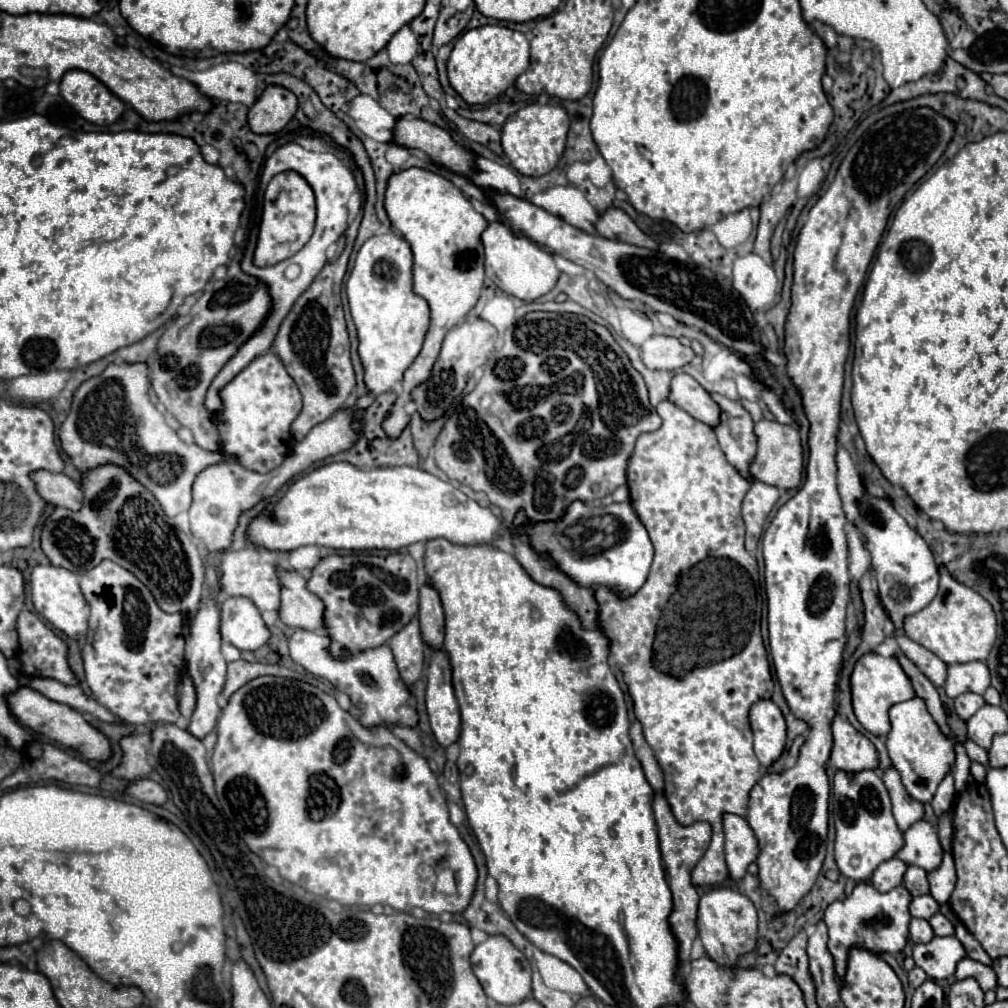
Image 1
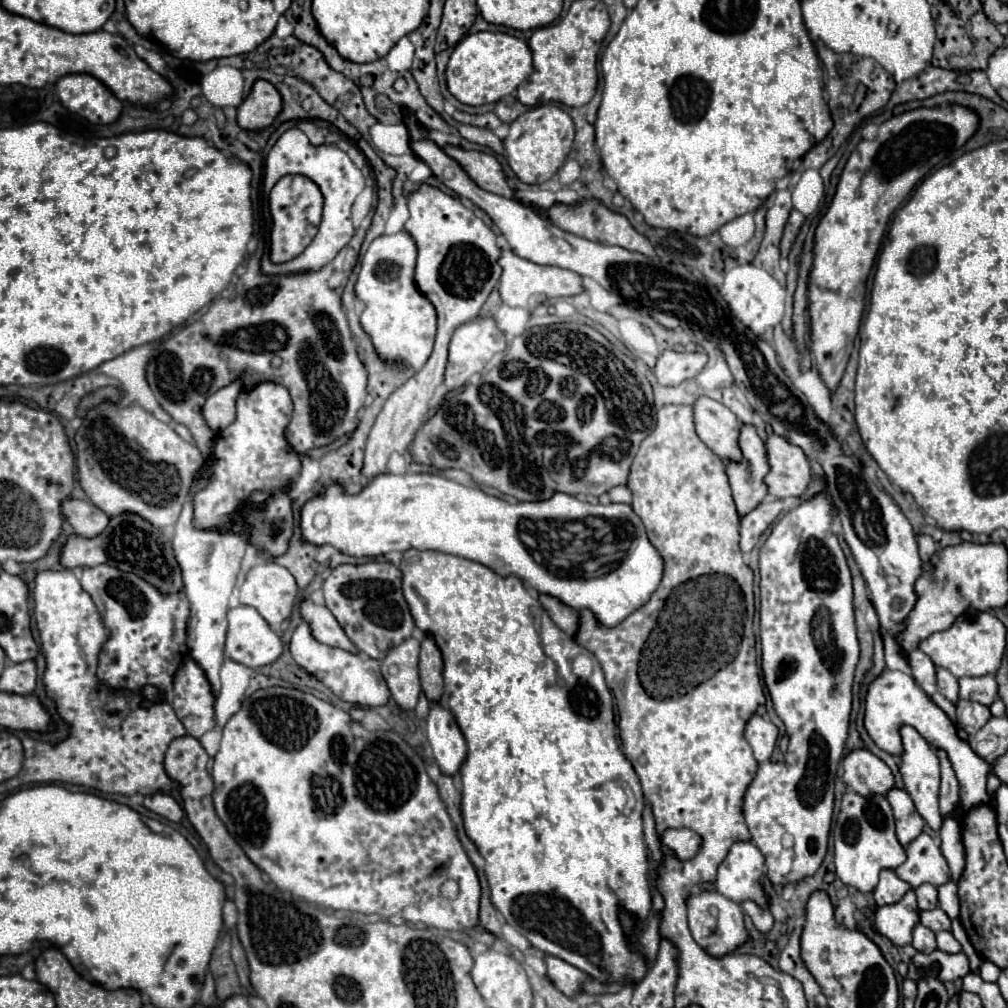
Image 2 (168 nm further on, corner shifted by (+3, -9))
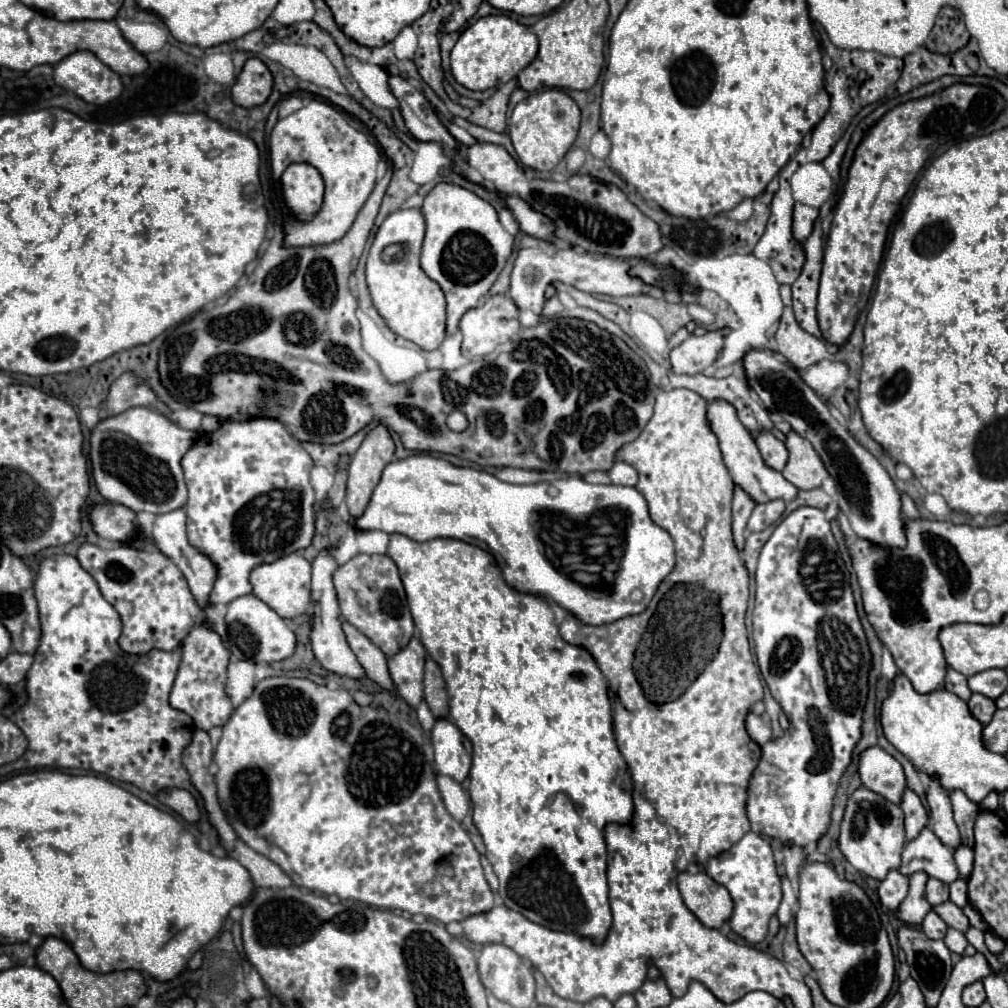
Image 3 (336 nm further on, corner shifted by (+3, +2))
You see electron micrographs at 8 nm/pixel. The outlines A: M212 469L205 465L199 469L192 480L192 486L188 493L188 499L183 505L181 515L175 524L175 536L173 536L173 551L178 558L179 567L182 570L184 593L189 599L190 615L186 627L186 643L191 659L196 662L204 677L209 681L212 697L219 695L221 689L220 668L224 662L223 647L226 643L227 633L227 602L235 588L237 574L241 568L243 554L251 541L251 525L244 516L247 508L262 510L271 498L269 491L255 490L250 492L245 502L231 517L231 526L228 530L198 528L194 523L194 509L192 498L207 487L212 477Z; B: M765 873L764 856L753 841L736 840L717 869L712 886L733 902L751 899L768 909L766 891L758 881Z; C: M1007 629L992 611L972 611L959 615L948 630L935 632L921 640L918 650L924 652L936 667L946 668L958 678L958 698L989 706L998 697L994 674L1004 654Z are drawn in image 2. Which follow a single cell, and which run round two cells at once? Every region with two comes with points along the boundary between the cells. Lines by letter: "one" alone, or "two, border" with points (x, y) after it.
A: one
B: one
C: two, border (993, 675), (963, 675), (958, 679)

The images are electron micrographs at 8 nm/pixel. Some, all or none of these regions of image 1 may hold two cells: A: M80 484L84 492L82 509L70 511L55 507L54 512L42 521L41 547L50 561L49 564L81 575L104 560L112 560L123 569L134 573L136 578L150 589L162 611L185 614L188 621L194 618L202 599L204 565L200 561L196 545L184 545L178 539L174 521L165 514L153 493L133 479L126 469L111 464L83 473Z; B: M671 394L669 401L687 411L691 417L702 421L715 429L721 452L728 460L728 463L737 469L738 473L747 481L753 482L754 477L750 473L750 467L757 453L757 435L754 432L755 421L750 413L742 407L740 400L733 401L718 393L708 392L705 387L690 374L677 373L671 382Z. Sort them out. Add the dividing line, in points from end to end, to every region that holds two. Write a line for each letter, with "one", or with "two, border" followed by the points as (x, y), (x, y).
A: one
B: two, border (711, 392), (710, 396), (720, 409), (719, 423), (715, 428)

